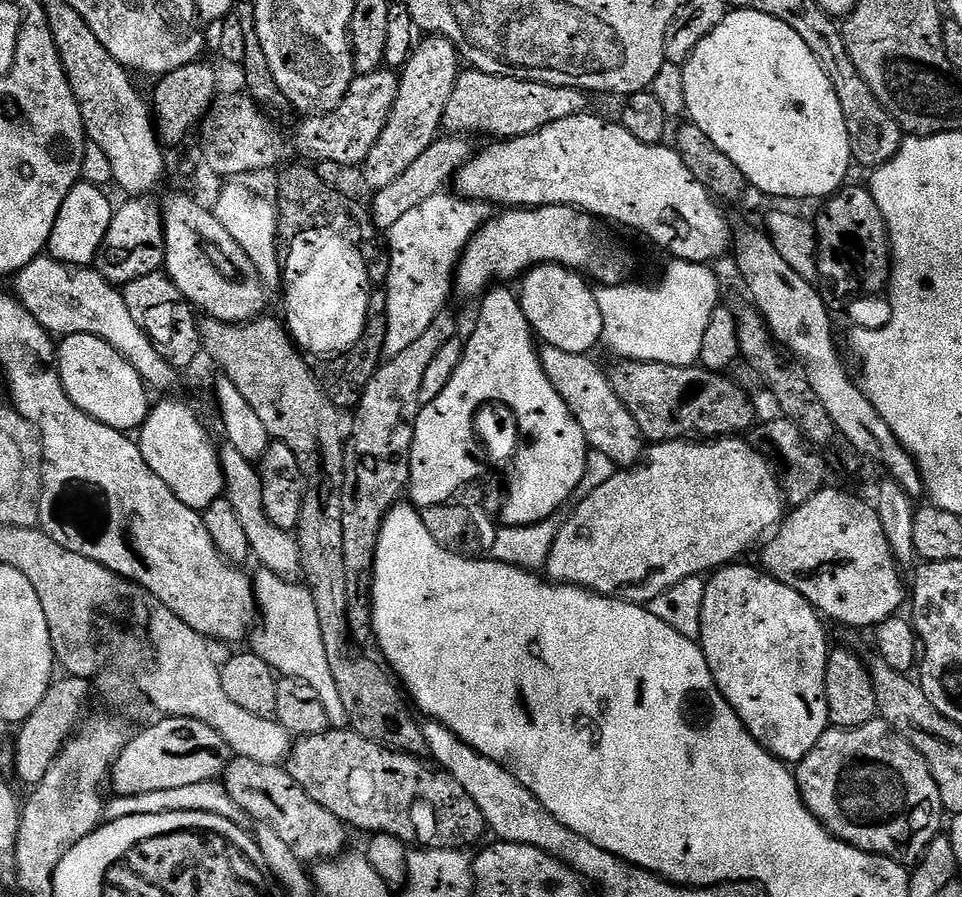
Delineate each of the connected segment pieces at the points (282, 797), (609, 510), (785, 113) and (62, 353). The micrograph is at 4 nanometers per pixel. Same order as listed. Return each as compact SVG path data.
M236 756L229 759L227 768L222 773L222 785L228 799L234 802L234 806L238 806L244 811L244 815L249 821L256 820L257 825L268 826L270 830L274 830L274 834L278 834L278 838L282 838L282 842L286 842L286 846L290 846L290 850L294 850L298 859L305 862L323 862L331 860L345 851L344 843L347 842L348 835L350 835L349 829L337 816L330 814L330 810L318 806L318 802L314 802L314 798L307 796L281 765L250 762L250 758Z
M712 438L707 442L665 440L653 443L647 449L641 463L632 465L630 470L618 470L610 478L610 482L602 482L602 486L598 486L598 490L587 493L583 499L584 501L573 510L572 517L560 524L560 533L554 538L554 546L548 555L547 579L557 584L572 584L576 588L587 588L590 592L599 592L602 596L619 598L628 601L629 604L641 606L647 605L649 600L658 598L658 594L662 594L670 586L682 582L682 578L711 574L739 561L743 557L740 555L747 548L754 547L753 549L755 549L779 525L786 512L769 465L764 457L744 438Z
M737 8L729 11L728 17L725 18L714 31L698 46L688 57L683 65L684 84L685 84L685 106L687 108L686 116L691 123L696 124L742 170L744 179L748 181L753 189L757 188L760 192L765 192L768 196L781 196L784 200L816 200L836 195L841 188L845 187L848 176L848 167L853 167L852 151L850 150L850 138L846 134L846 118L842 118L842 106L838 106L838 94L832 89L832 83L828 75L822 70L818 58L802 42L802 38L786 22L778 22L778 18L770 18L770 14L762 14L758 10L749 8Z
M90 334L63 337L54 356L54 367L70 402L90 418L125 434L135 433L147 420L150 392L144 379L114 346L102 342L102 338Z

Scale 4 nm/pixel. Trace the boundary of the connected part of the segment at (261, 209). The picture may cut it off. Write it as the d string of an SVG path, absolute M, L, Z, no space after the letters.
M228 182L224 189L220 192L220 197L216 200L216 208L214 207L214 215L226 230L226 234L230 234L230 238L234 238L234 242L248 256L248 263L254 269L255 275L259 277L265 285L281 283L282 260L277 254L278 250L277 234L276 234L276 218L277 211L271 203L268 204L260 196L255 196L248 188L243 188L243 183Z

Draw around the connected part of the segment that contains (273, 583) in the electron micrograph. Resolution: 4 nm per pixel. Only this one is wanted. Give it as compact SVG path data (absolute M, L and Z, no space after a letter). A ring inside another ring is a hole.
M260 570L254 576L254 593L258 609L258 627L251 633L250 648L258 658L265 660L280 676L289 676L295 680L306 682L311 686L326 710L329 725L336 730L348 728L346 710L342 707L342 697L338 694L338 686L334 683L334 674L330 674L330 662L326 658L326 645L322 642L322 629L318 622L318 609L314 607L314 598L303 583L292 578L285 578L267 570Z

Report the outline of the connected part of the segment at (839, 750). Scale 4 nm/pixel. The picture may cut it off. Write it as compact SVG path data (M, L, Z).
M882 718L857 728L829 726L822 738L818 738L814 750L795 765L794 775L810 815L842 842L871 852L873 856L885 856L896 864L912 866L924 855L935 836L941 835L940 819L945 819L946 813L926 758Z

